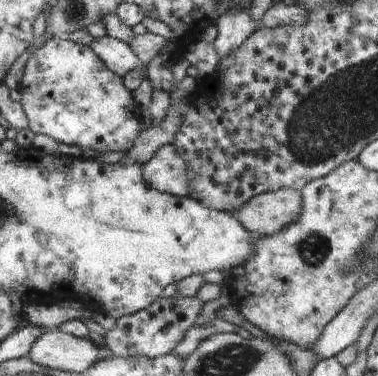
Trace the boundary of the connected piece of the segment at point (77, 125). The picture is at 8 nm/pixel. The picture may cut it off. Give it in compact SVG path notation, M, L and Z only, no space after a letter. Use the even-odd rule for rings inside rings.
M66 36L48 40L35 49L26 61L18 89L28 128L34 134L48 135L56 142L77 145L80 149L93 149L102 154L106 151L129 151L139 135L139 119L135 117L135 101L131 93L123 85L123 79L102 61L90 45L77 44Z

